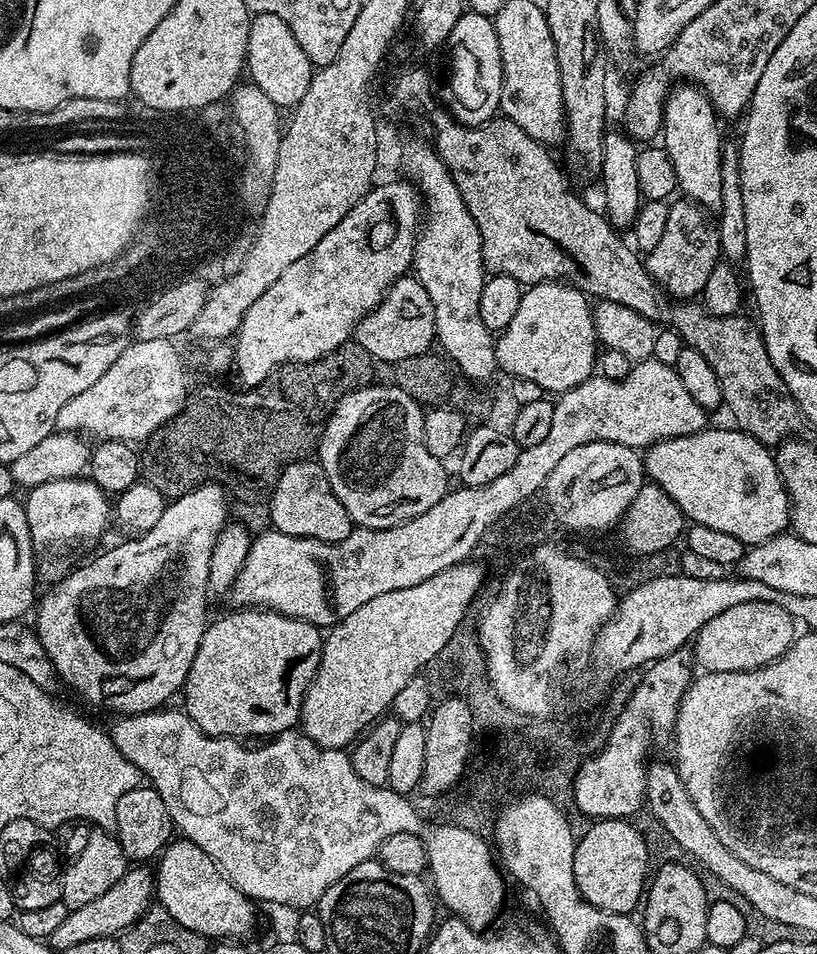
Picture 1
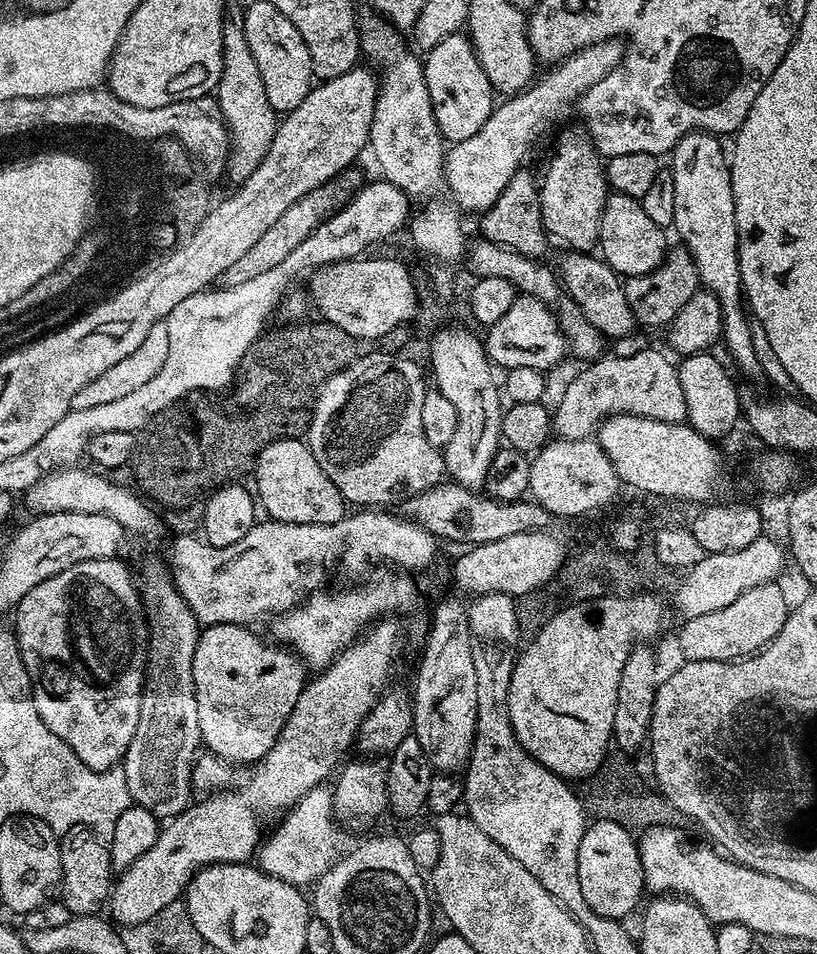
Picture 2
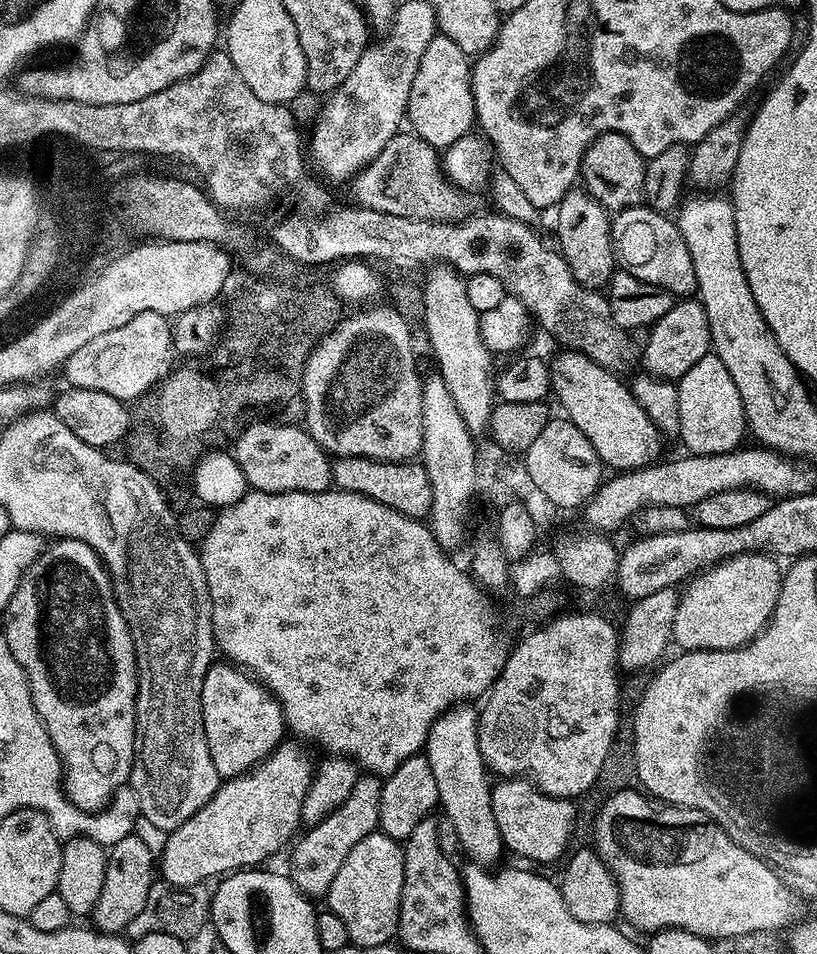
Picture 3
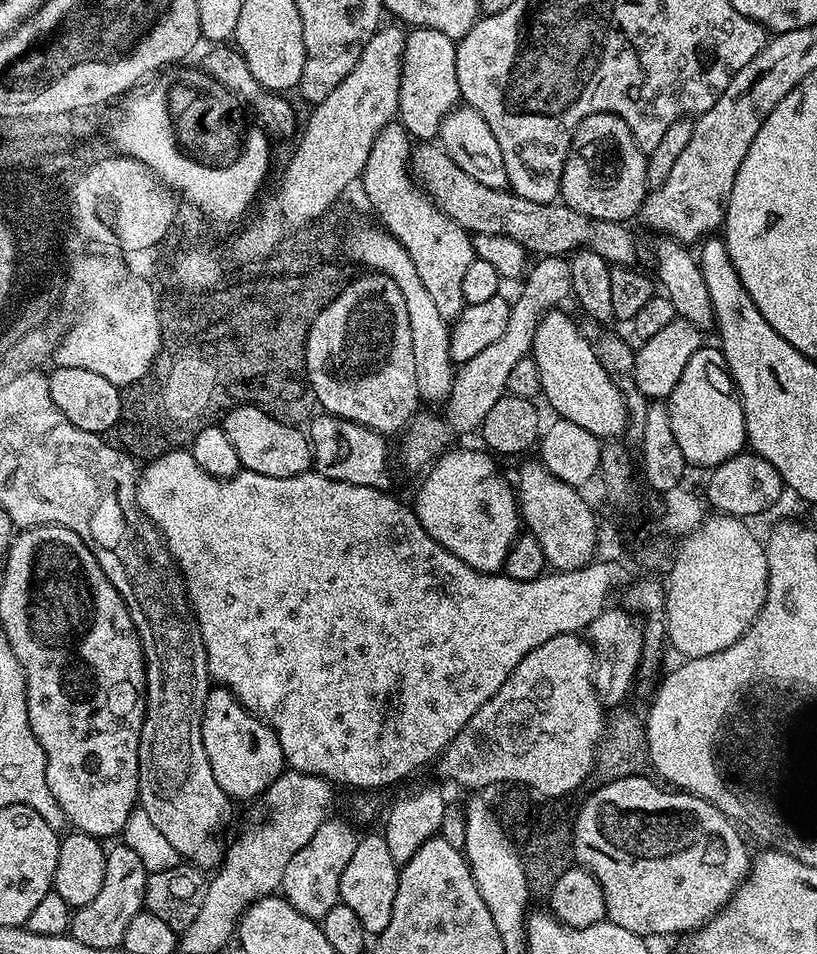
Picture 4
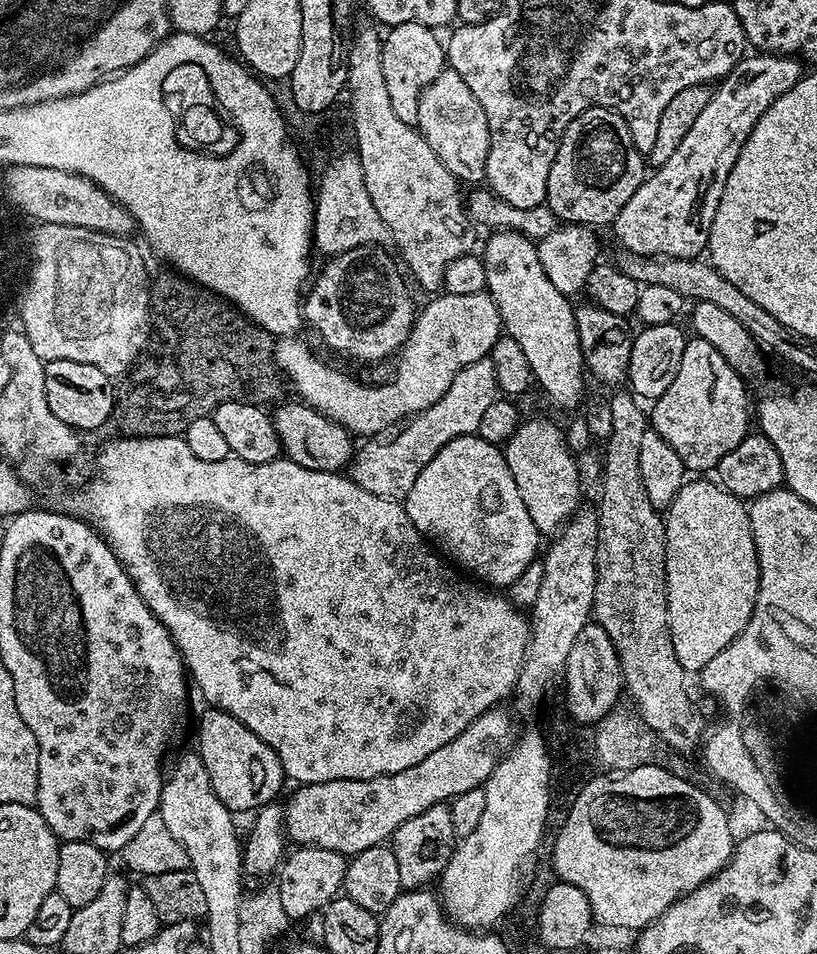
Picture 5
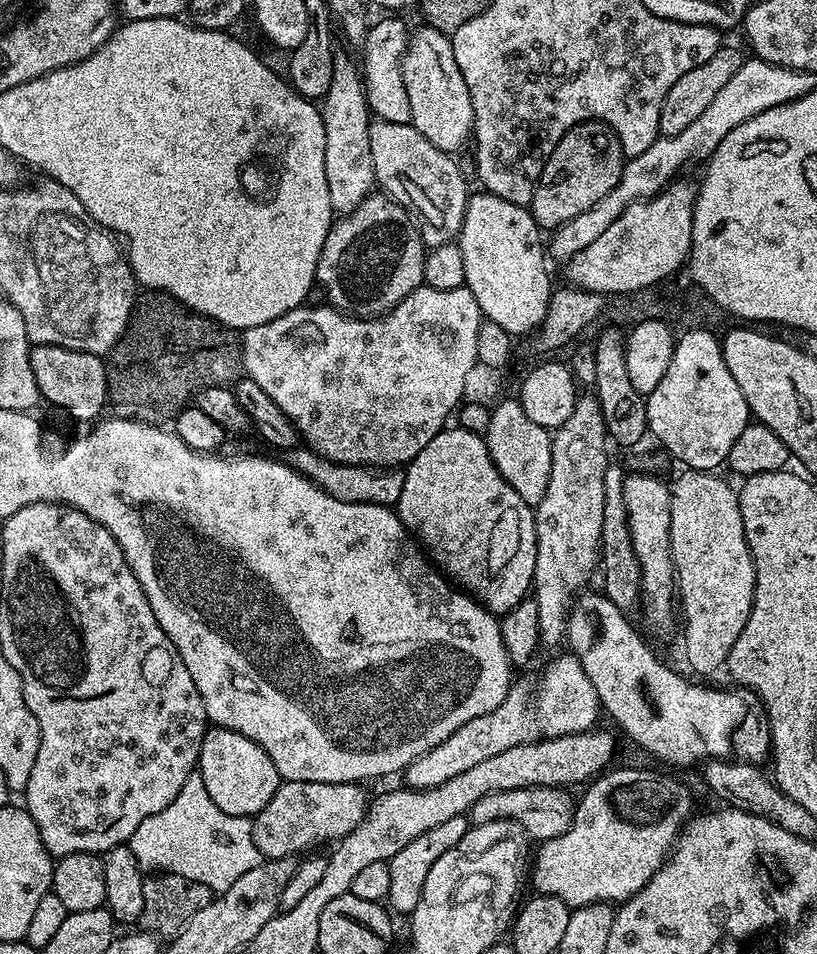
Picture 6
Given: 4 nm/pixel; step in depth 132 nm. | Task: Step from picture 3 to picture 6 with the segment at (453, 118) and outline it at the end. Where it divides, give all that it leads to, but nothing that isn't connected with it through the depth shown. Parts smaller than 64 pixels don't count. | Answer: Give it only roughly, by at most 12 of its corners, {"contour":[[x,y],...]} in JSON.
{"contour":[[369,23],[362,81],[375,119],[411,124],[402,82],[410,28]]}

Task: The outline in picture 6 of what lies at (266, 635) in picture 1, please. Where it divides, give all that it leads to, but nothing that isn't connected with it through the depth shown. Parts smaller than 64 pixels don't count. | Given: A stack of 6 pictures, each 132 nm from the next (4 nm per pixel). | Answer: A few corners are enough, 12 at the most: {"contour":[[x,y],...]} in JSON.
{"contour":[[209,727],[198,771],[214,806],[257,816],[282,783],[262,746]]}

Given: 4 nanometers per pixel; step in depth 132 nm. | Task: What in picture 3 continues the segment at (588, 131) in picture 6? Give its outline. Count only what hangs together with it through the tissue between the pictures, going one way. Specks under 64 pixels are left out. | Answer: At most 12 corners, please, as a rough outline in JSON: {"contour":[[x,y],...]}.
{"contour":[[625,136],[590,142],[578,180],[609,213],[643,201],[645,156]]}

